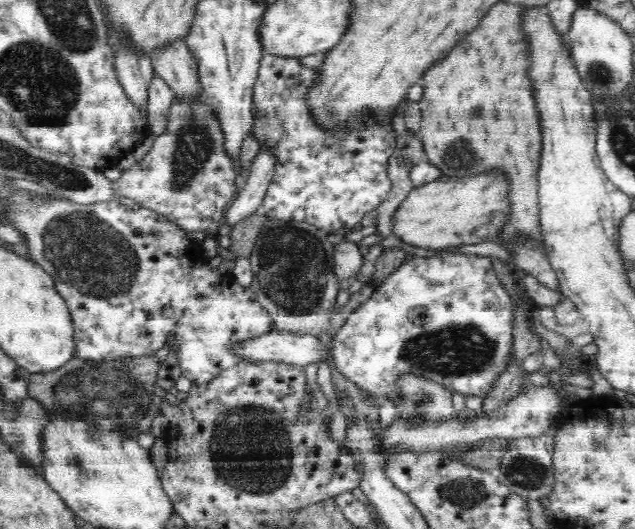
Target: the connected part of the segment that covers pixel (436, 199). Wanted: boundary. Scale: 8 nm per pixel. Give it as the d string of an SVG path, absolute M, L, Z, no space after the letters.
M496 170L463 178L443 175L410 191L392 216L392 230L404 243L426 249L494 240L510 217L508 189L508 178Z

